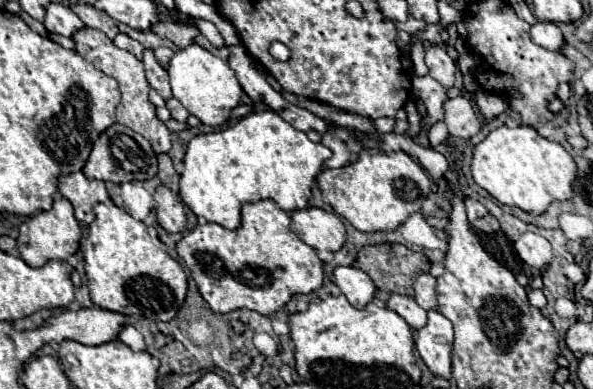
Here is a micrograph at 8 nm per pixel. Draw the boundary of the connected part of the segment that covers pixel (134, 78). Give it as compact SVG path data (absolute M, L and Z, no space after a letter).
M81 29L73 35L73 41L75 41L75 51L83 57L83 59L89 59L99 71L103 71L105 75L113 77L117 83L119 83L119 89L121 89L121 103L117 107L117 123L141 133L153 147L153 151L159 155L159 153L169 153L171 149L171 133L169 129L165 127L163 121L157 119L155 115L155 107L153 103L149 101L149 83L145 79L145 69L143 69L143 63L131 55L129 51L123 51L123 49L117 49L113 45L113 41L97 31L97 29Z

